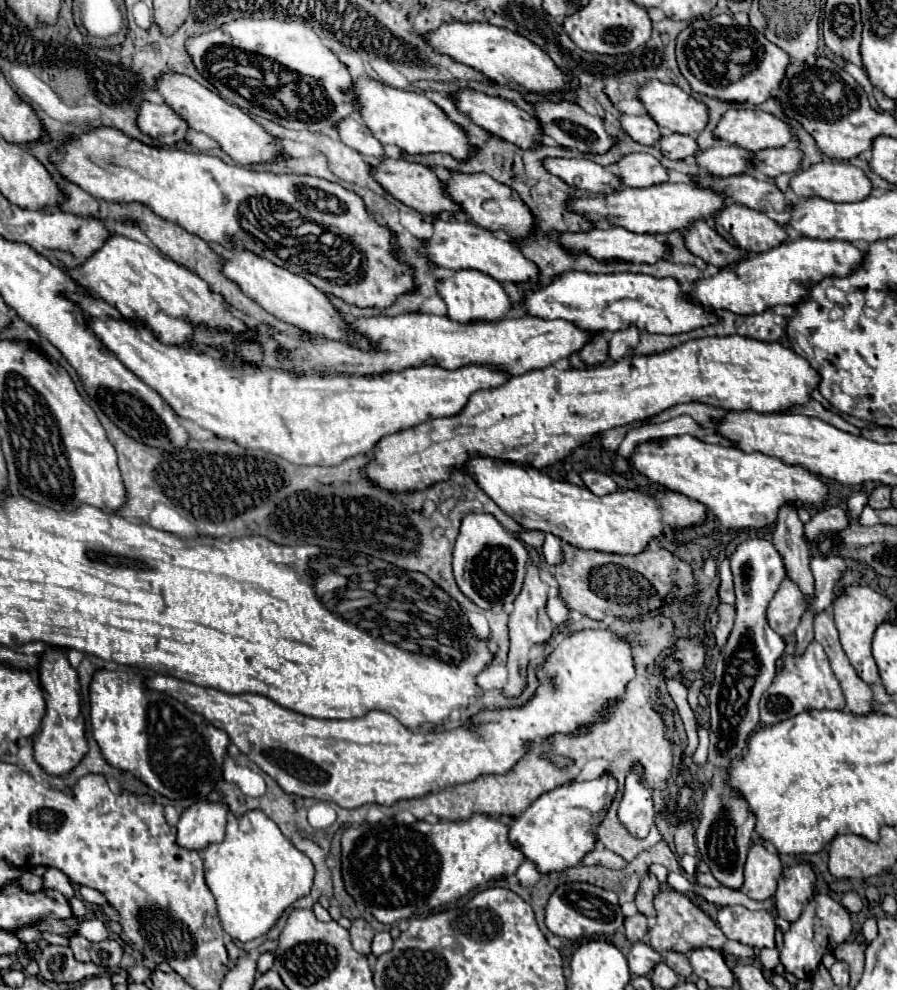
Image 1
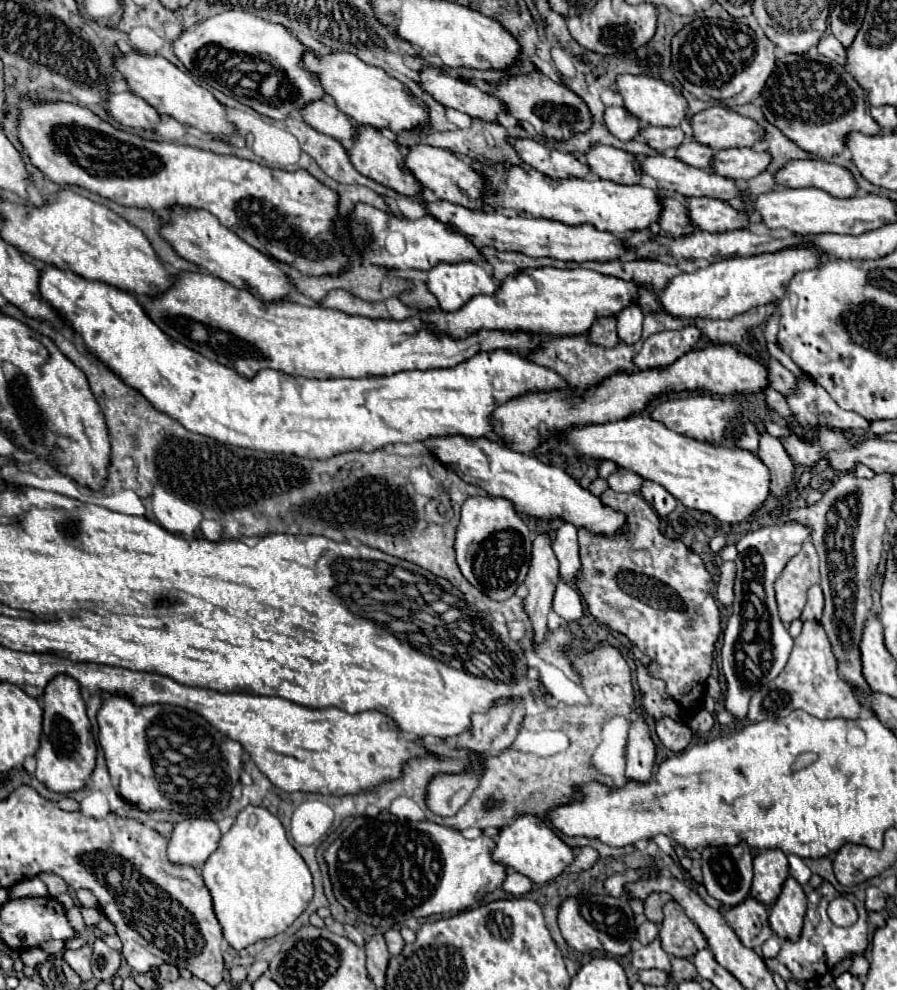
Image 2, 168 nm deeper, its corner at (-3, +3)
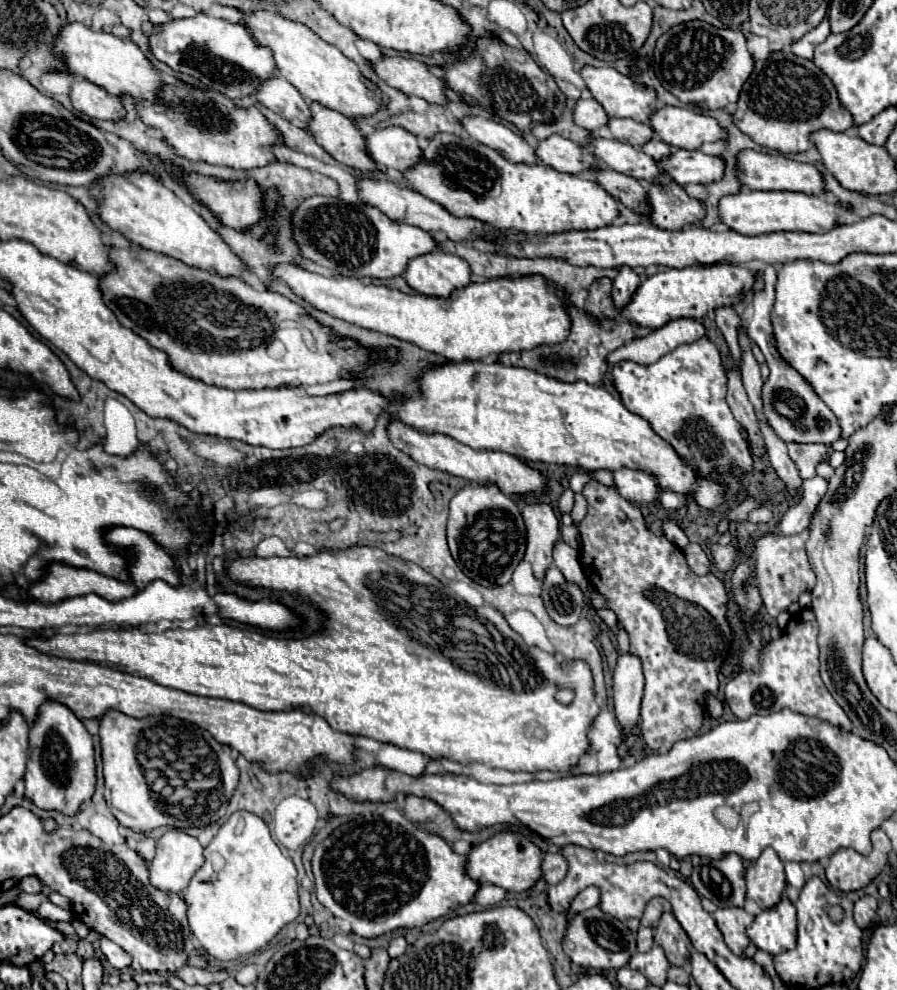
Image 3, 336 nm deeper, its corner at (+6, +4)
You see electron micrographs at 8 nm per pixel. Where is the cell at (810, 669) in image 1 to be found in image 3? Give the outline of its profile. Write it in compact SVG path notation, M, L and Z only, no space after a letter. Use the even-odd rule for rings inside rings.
M800 610L794 614L778 640L770 640L758 674L740 672L726 684L726 704L736 718L750 718L752 714L772 714L782 708L790 708L804 716L822 718L842 730L852 730L852 722L838 706L832 694L826 690L818 672L818 624L812 610Z

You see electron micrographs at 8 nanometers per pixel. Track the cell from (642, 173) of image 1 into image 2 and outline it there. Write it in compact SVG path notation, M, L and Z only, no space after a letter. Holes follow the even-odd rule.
M591 145L583 157L589 165L589 171L599 179L621 185L637 185L641 179L639 161L635 161L627 151L609 145Z

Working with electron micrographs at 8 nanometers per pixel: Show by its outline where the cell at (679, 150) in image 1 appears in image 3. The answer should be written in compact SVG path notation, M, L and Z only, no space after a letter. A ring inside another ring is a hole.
M610 118L608 128L616 136L616 140L626 142L634 148L642 148L650 138L654 138L654 130L650 124L634 122L632 118Z

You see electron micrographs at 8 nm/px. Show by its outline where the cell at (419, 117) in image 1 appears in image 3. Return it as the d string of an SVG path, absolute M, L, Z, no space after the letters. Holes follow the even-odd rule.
M264 10L248 14L248 28L262 46L270 46L274 52L276 66L280 74L300 90L300 94L324 108L336 110L348 118L366 118L380 110L380 90L378 86L364 78L354 60L346 58L336 46L324 42L310 28L290 22L280 14L270 14Z

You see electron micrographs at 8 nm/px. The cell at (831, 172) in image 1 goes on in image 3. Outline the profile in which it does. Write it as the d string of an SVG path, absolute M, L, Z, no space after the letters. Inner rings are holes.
M742 150L738 156L740 166L740 182L752 190L790 190L790 192L806 192L822 196L824 190L824 176L812 164L802 164L790 160L782 154L762 154L754 150Z

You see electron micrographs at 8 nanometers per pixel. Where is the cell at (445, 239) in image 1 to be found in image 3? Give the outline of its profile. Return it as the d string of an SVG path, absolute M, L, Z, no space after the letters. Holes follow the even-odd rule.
M306 198L294 212L292 224L302 256L320 266L338 270L344 276L394 278L406 272L412 258L434 252L438 248L438 242L430 236L430 232L418 226L390 220L374 206L360 208L346 204L340 198Z

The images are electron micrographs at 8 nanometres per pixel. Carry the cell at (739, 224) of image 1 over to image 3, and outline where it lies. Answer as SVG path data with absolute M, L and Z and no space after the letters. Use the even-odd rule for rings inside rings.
M668 180L662 184L650 184L650 206L654 206L652 222L664 230L682 230L698 224L706 216L706 208L700 200L688 196L682 186Z

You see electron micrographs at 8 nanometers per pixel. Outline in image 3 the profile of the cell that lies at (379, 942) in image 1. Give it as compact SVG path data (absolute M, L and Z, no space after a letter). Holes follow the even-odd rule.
M394 936L392 940L390 940L390 944L388 944L388 954L390 954L390 958L396 958L396 956L402 956L404 954L404 950L406 950L406 940L402 938L402 936Z

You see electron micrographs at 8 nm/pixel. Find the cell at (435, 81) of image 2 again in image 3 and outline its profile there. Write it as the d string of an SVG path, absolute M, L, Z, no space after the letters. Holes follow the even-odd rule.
M384 56L384 60L374 64L374 70L388 86L408 96L418 96L432 104L448 102L446 82L434 76L428 70L428 66L420 60L406 58L406 56L396 56L396 58Z

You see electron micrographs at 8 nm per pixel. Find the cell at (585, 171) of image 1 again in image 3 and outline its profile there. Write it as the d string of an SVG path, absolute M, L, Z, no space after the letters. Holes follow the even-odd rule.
M480 116L474 118L464 118L462 120L466 132L474 136L478 142L498 150L504 158L510 162L522 162L522 164L536 164L536 150L518 134L514 134L510 128L506 128L500 122L492 122Z

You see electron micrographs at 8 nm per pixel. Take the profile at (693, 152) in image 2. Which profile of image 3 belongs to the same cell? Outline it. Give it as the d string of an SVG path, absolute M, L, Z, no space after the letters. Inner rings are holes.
M654 136L650 142L646 142L644 146L642 146L642 150L648 154L648 156L652 156L654 160L664 160L664 158L668 158L670 154L672 154L672 146L670 144L666 144L662 138L658 138L658 136Z

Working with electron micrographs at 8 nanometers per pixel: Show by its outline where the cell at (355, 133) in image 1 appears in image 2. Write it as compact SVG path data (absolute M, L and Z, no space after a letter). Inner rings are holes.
M331 97L311 101L305 107L301 107L299 113L307 125L311 125L315 131L329 135L333 139L351 141L355 135L355 123L337 109Z

